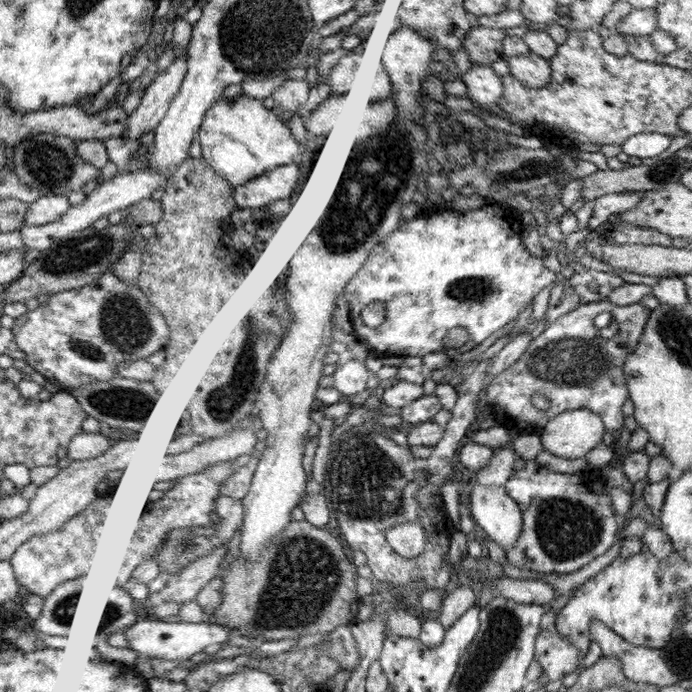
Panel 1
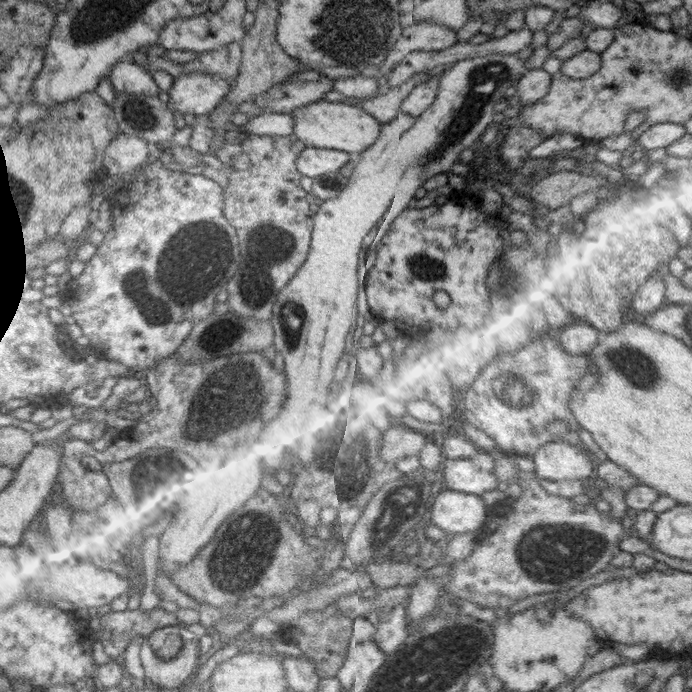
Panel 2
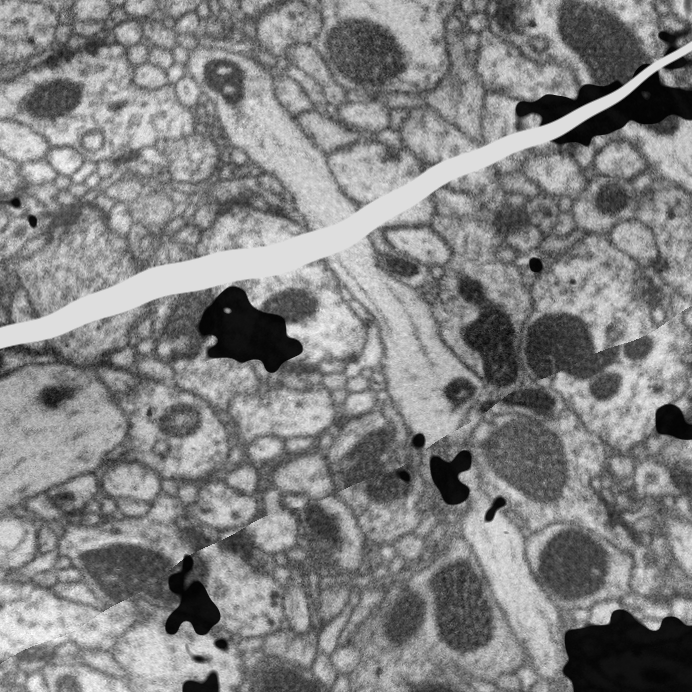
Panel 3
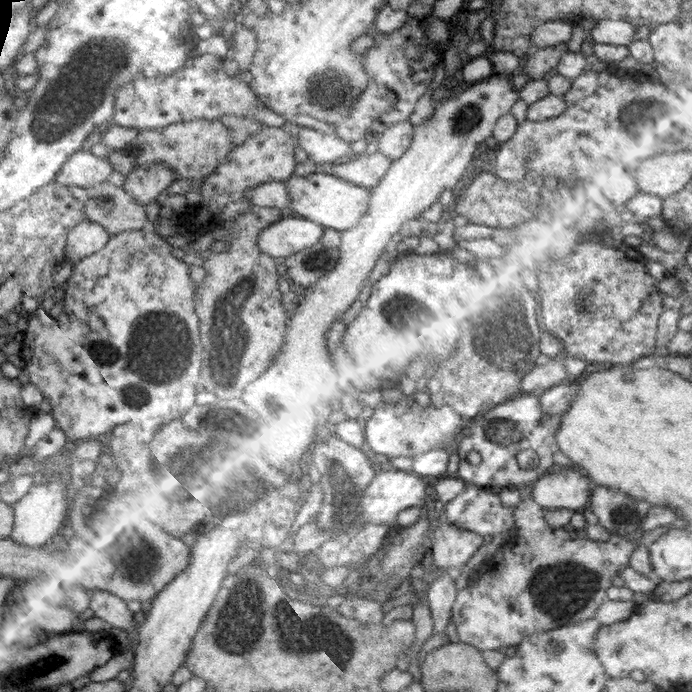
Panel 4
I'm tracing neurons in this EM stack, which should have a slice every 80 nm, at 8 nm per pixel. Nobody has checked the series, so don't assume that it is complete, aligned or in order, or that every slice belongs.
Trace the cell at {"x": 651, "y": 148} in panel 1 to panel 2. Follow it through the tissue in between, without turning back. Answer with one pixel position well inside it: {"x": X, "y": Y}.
{"x": 656, "y": 136}

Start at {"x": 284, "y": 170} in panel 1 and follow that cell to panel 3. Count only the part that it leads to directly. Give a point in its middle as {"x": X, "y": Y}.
{"x": 426, "y": 246}

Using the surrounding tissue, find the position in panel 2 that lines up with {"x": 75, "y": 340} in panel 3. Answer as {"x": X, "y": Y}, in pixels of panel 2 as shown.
{"x": 607, "y": 294}

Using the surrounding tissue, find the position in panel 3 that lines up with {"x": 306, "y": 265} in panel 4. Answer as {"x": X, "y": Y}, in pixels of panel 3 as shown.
{"x": 407, "y": 270}

